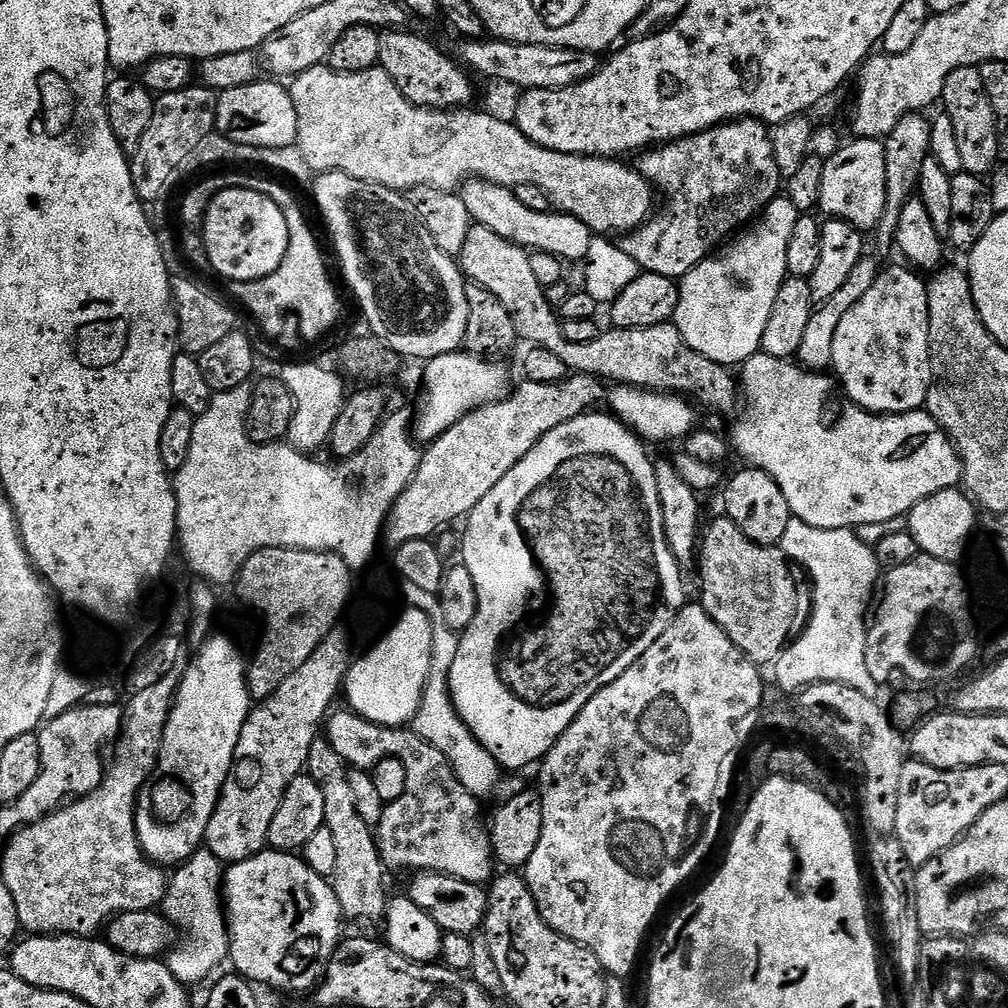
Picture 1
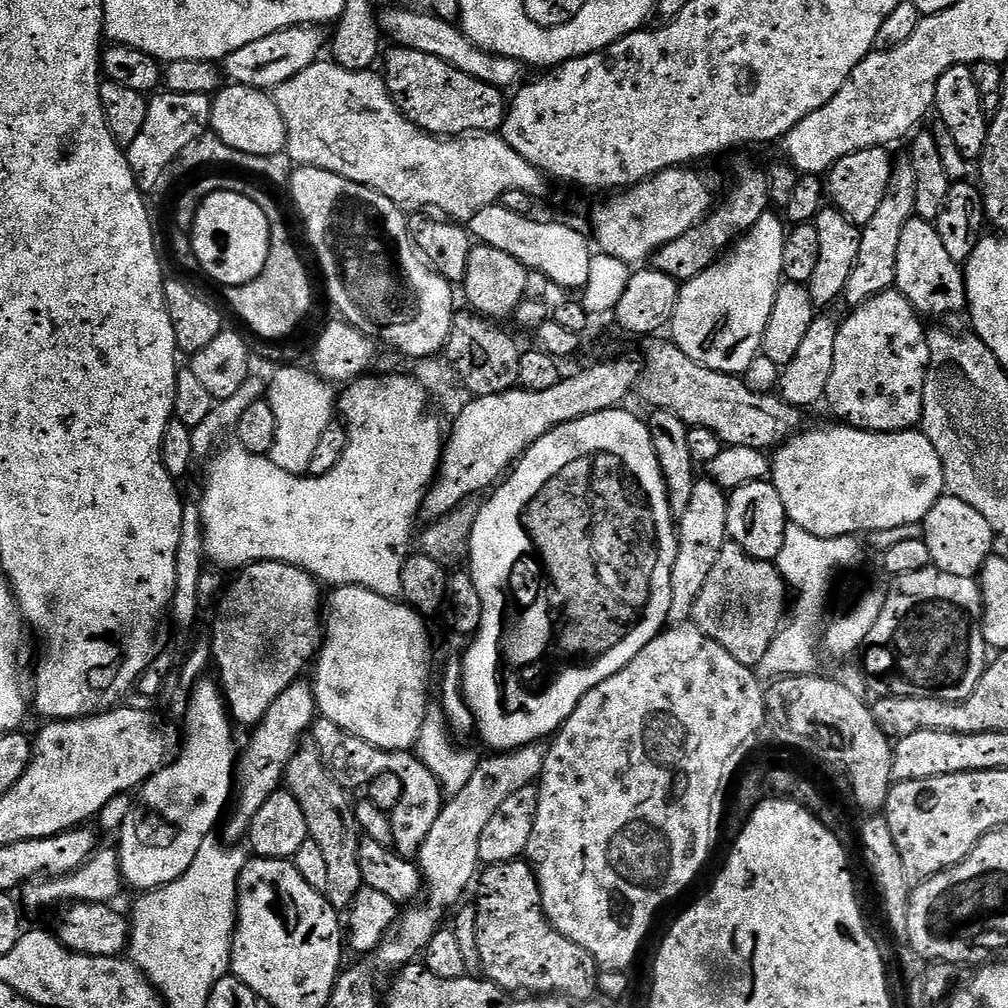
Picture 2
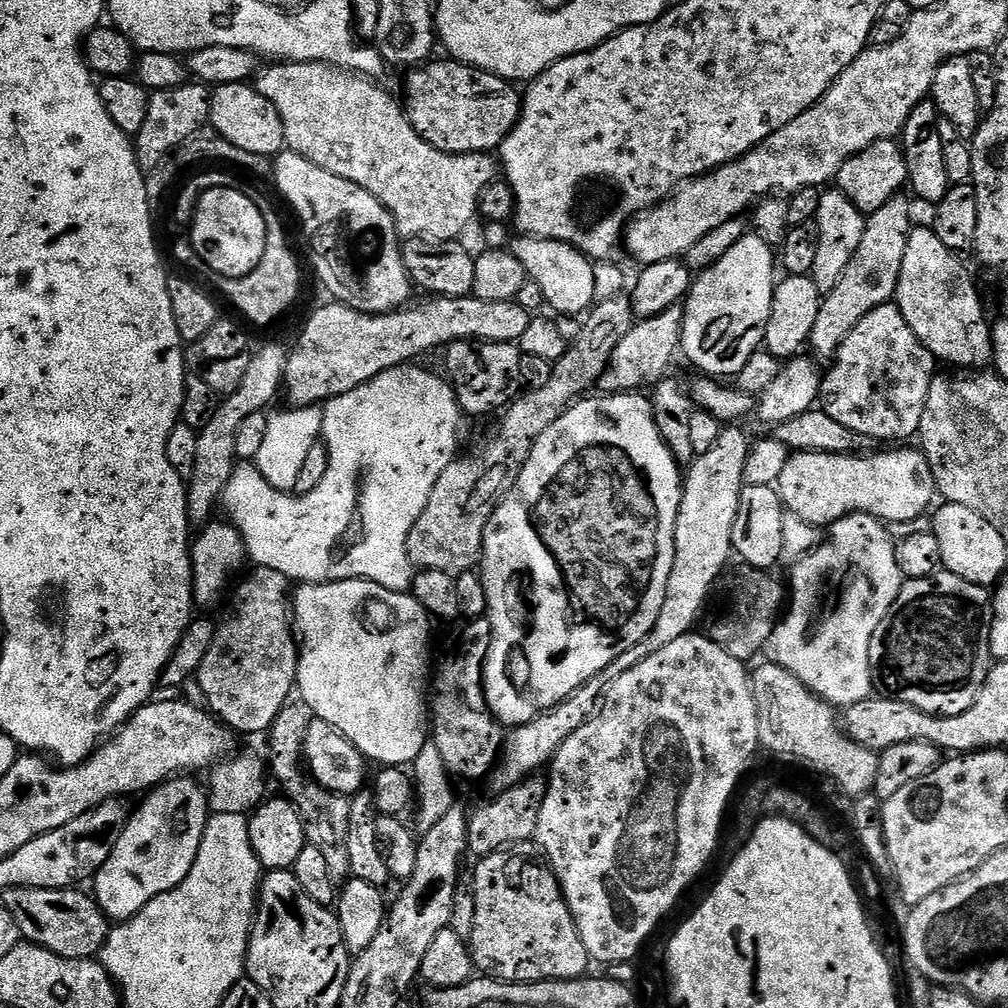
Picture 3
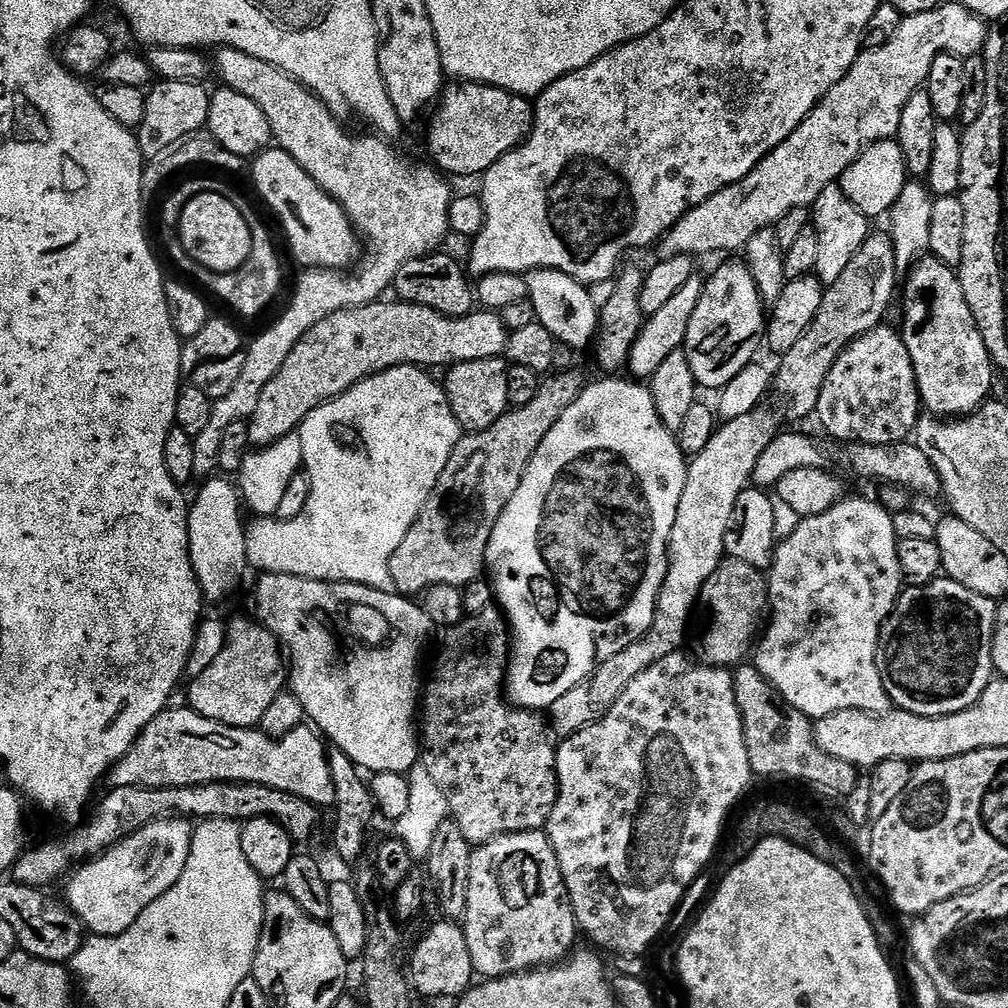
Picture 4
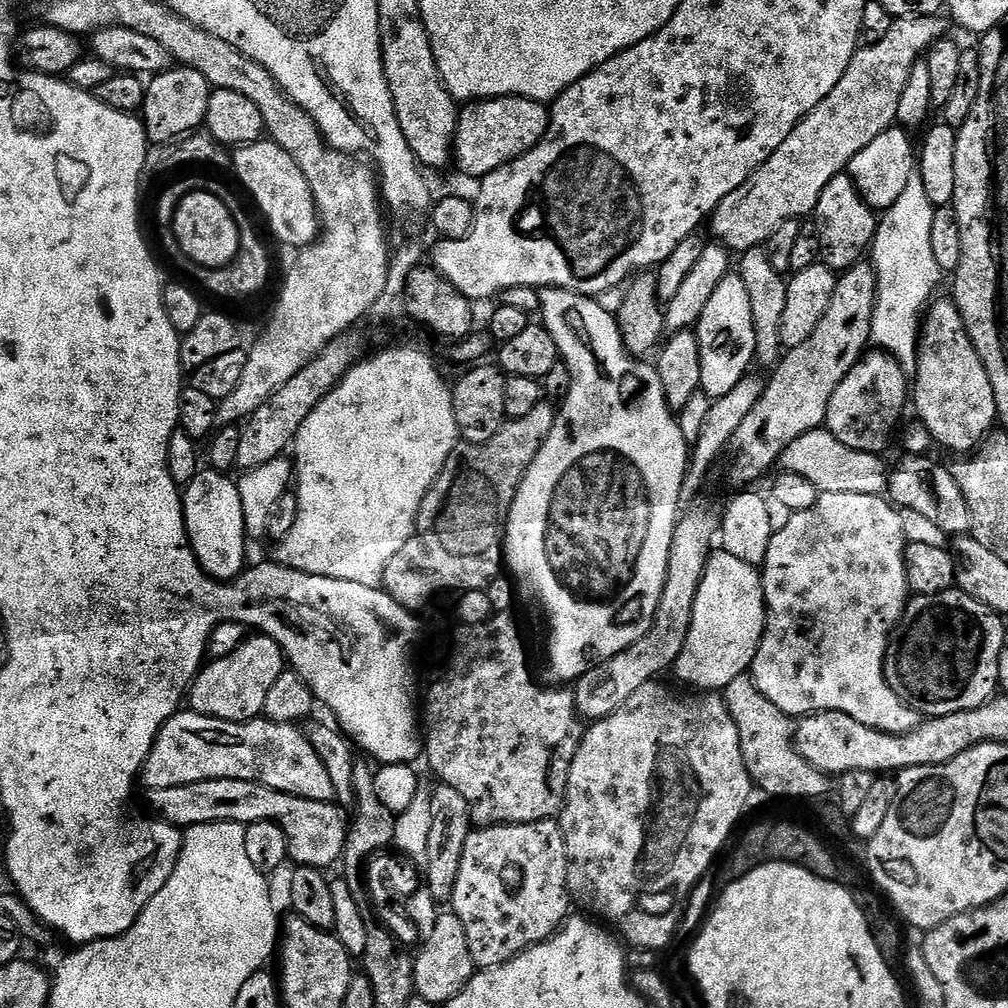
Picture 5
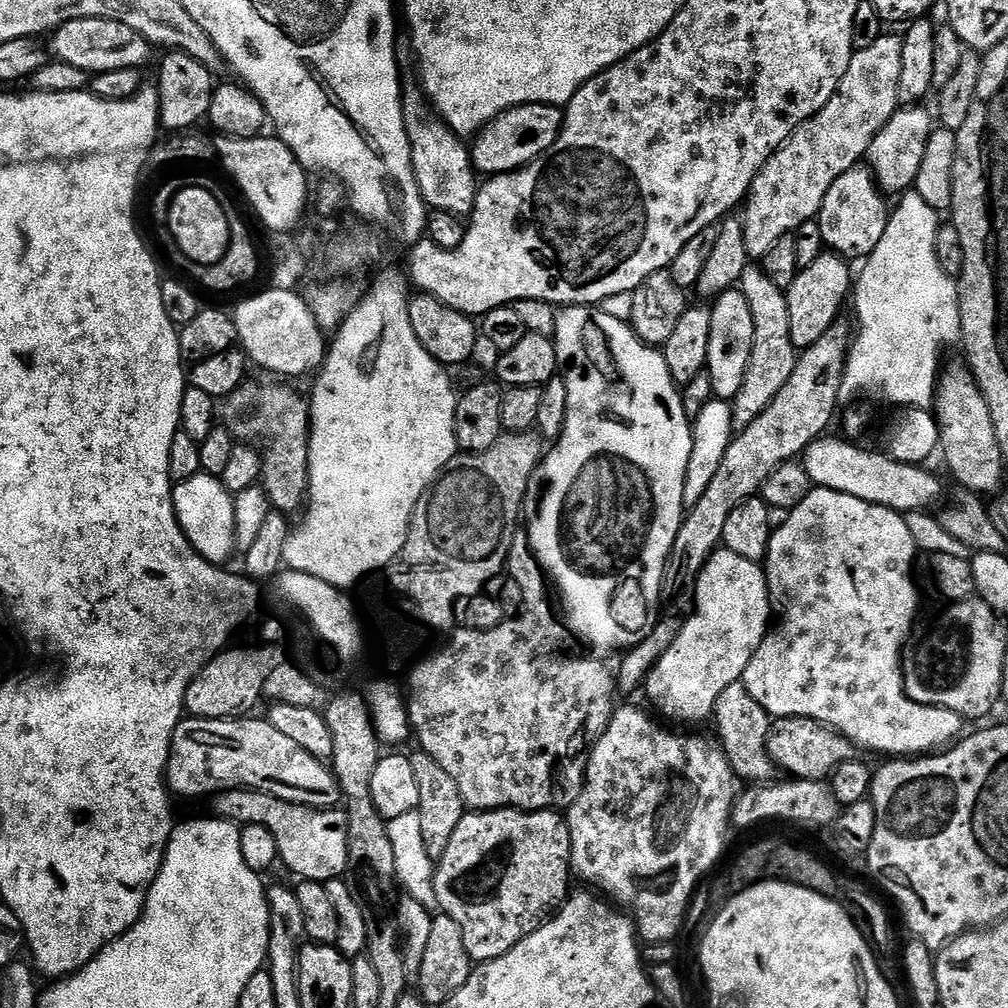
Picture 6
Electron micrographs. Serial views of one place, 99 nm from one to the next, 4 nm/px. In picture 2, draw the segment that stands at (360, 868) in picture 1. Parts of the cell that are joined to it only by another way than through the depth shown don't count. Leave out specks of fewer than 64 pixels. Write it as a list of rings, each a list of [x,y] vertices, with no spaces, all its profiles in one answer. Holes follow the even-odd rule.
[[[298,754],[293,758],[286,773],[286,788],[296,795],[303,813],[306,814],[309,837],[318,842],[318,846],[322,846],[322,854],[326,857],[326,895],[329,902],[337,910],[351,909],[356,901],[356,895],[365,887],[365,883],[359,866],[362,833],[356,822],[354,800],[348,797],[351,796],[349,789],[329,771],[324,757],[319,754]]]

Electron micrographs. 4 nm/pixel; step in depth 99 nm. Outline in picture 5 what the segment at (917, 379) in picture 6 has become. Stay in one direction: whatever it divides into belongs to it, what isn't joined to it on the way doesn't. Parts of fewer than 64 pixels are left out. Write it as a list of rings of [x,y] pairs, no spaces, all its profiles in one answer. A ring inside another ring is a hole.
[[[919,174],[912,175],[910,182],[906,182],[906,190],[902,190],[898,202],[894,202],[894,206],[890,206],[879,217],[876,225],[876,237],[872,239],[870,249],[870,263],[875,268],[878,278],[871,343],[879,351],[887,352],[889,356],[896,359],[909,374],[915,373],[916,357],[920,354],[920,325],[929,304],[937,295],[936,287],[939,286],[940,279],[942,279],[938,261],[934,258],[934,249],[930,247],[930,226],[934,223],[935,213],[936,208],[930,202],[930,198],[922,186],[922,178]]]

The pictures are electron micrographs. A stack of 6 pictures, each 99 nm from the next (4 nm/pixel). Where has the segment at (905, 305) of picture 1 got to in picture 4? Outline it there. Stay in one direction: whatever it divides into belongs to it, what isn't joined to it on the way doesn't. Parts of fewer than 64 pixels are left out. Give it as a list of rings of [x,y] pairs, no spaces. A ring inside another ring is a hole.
[[[888,327],[875,328],[855,340],[834,362],[822,386],[814,416],[836,440],[897,444],[915,433],[922,405],[910,350],[906,350],[903,335]]]

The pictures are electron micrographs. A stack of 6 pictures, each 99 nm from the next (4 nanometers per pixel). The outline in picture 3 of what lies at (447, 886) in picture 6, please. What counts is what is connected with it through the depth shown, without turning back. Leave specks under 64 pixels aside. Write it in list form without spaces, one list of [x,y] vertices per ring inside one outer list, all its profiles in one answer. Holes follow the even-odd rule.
[[[505,850],[483,857],[470,879],[470,891],[474,898],[474,926],[470,937],[472,963],[485,976],[506,982],[542,982],[543,980],[579,980],[589,975],[590,957],[576,929],[574,918],[560,893],[560,883],[552,869],[519,856],[519,851]]]

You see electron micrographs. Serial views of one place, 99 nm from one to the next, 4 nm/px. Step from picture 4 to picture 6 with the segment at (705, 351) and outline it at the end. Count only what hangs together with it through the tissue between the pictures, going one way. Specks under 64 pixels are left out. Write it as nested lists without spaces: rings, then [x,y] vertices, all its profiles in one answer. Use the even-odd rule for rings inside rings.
[[[739,290],[723,292],[715,297],[711,305],[712,317],[710,318],[710,350],[708,351],[707,374],[712,383],[712,394],[717,400],[732,401],[742,390],[742,378],[746,374],[746,366],[750,362],[750,350],[754,342],[754,317],[750,314],[750,305]]]

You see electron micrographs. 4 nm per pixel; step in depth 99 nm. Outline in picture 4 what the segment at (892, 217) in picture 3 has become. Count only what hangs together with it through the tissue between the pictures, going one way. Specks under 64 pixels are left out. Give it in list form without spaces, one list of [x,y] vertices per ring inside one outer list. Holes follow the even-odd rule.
[[[873,231],[866,238],[866,242],[862,242],[862,250],[858,250],[858,254],[854,254],[853,260],[846,265],[846,270],[840,275],[838,282],[825,287],[822,306],[818,306],[818,314],[814,318],[814,322],[810,322],[806,334],[802,334],[802,338],[798,338],[798,343],[789,352],[783,353],[779,357],[780,373],[775,373],[774,388],[776,392],[780,391],[780,396],[784,399],[784,404],[788,407],[790,415],[811,417],[815,413],[818,398],[822,394],[822,386],[826,382],[834,362],[838,362],[840,355],[855,340],[862,338],[862,334],[881,327],[885,323],[884,315],[887,314],[892,299],[895,296],[897,299],[898,296],[898,280],[896,284],[896,279],[898,279],[898,273],[892,237],[887,231]]]

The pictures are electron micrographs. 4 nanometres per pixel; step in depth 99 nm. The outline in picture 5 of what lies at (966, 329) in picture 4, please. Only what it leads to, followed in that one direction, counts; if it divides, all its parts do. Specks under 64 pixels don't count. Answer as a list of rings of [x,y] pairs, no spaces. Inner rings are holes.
[[[941,298],[933,299],[932,303],[929,304],[928,310],[925,312],[924,319],[920,325],[920,354],[916,357],[914,391],[911,393],[910,400],[914,408],[916,404],[917,414],[915,415],[918,417],[918,420],[926,426],[926,430],[932,435],[932,439],[937,445],[941,444],[948,452],[964,452],[960,454],[971,454],[983,444],[984,437],[987,436],[989,432],[993,431],[994,425],[997,423],[998,417],[996,414],[996,403],[994,402],[994,386],[990,386],[990,378],[986,374],[986,366],[982,366],[982,358],[978,358],[978,350],[974,350],[974,346],[970,342],[970,334],[962,322],[962,314],[958,310],[955,299],[940,299]]]

